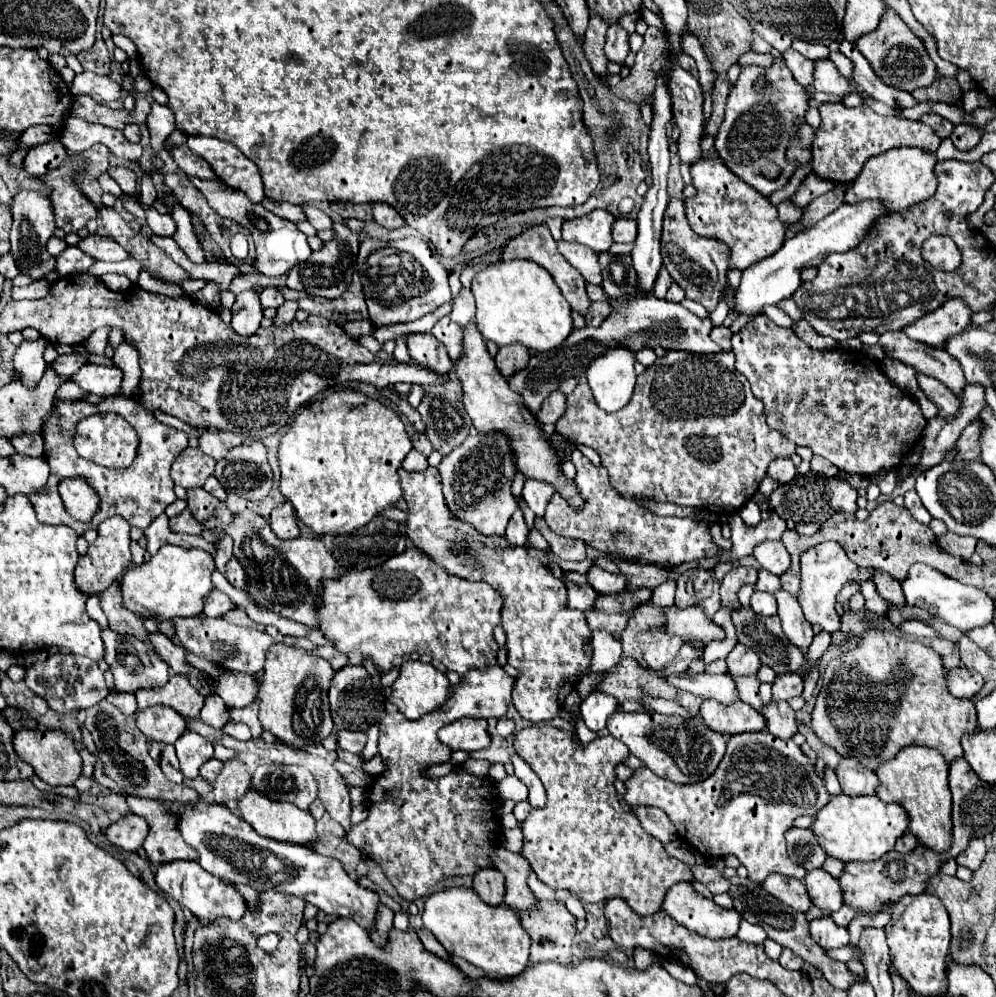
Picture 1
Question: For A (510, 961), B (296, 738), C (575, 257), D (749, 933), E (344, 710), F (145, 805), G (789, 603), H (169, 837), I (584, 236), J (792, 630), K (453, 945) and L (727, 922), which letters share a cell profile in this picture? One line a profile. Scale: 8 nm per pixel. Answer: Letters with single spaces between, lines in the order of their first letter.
A K
B
C
D
E
F H
G J
I
L

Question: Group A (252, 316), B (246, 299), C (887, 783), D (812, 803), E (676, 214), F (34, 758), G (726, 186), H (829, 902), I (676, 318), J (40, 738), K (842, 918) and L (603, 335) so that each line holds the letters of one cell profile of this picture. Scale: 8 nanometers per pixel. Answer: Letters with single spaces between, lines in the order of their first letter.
A B
C
D
E
F J
G
H
I L
K

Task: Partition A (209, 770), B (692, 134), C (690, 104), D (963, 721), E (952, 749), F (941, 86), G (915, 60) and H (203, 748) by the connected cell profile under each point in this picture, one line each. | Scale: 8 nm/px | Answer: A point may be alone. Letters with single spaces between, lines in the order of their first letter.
A
B C
D E
F
G
H

